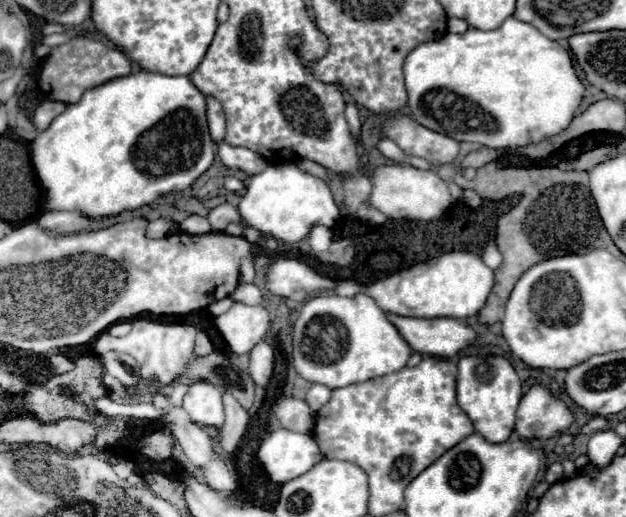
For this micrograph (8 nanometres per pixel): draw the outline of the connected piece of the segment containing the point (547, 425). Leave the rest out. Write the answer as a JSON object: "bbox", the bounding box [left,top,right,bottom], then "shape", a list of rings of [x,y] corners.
{"bbox":[515,386,573,438],"shape":[[[533,386],[519,402],[515,432],[521,438],[551,438],[571,426],[573,414],[543,386]]]}

